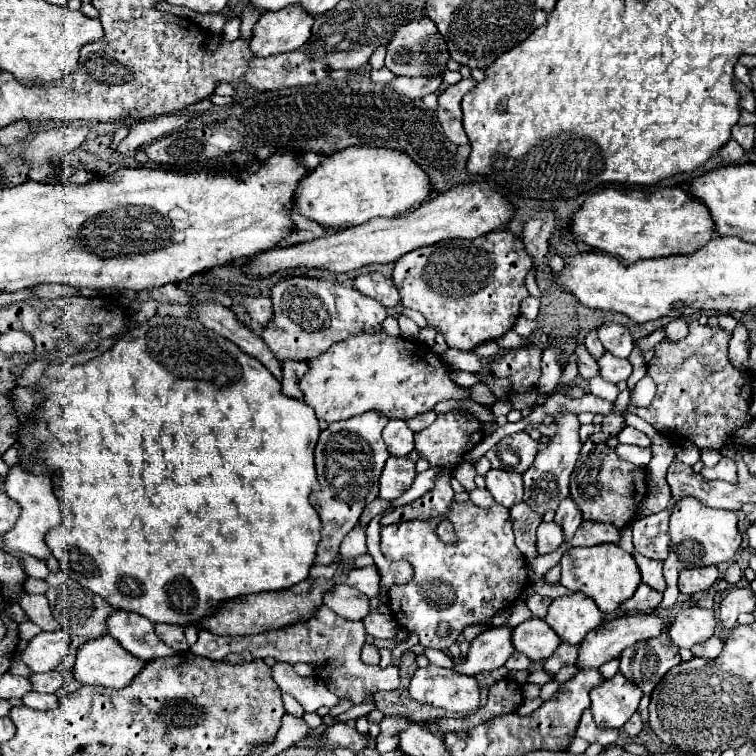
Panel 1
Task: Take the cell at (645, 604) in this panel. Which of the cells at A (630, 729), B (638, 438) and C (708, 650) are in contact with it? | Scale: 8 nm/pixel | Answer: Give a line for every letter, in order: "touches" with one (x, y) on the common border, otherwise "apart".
A: apart
B: apart
C: apart

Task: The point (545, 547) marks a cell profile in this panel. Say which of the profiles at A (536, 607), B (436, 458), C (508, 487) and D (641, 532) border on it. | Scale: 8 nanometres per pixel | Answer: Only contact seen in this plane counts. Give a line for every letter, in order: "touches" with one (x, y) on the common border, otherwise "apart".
A: apart
B: apart
C: apart
D: apart

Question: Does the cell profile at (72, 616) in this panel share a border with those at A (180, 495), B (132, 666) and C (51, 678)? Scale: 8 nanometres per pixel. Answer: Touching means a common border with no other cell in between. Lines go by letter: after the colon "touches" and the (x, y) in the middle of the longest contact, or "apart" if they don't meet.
A: touches (93, 592)
B: touches (97, 637)
C: apart

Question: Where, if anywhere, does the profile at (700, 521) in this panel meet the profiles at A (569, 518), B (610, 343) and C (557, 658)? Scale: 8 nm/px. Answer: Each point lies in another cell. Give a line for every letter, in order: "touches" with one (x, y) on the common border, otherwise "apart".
A: apart
B: apart
C: apart

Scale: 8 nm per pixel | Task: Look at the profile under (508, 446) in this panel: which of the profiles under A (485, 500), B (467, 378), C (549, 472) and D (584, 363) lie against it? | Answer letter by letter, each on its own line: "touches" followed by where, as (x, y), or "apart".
A: apart
B: apart
C: touches (532, 463)
D: apart

